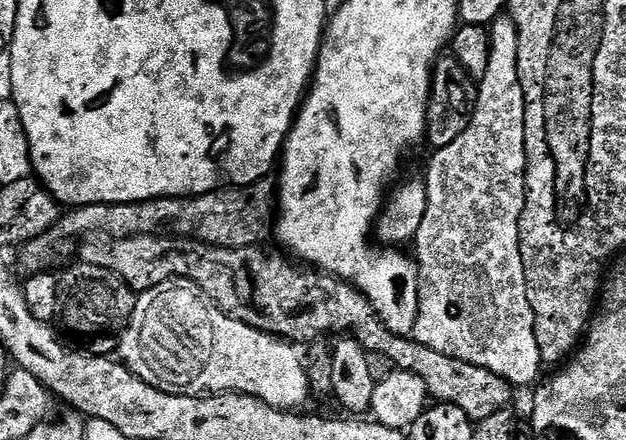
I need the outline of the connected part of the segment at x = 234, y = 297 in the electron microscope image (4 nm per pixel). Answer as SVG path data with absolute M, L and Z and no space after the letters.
M133 236L132 238L126 239L105 239L104 242L96 242L97 240L85 241L80 247L80 256L78 256L79 261L83 264L90 264L96 266L103 266L106 270L110 270L118 277L123 278L124 282L130 289L132 289L136 294L141 294L152 289L160 282L165 280L191 280L196 282L196 286L200 286L200 290L204 290L204 294L208 294L208 298L212 298L212 302L216 302L216 306L220 306L220 310L224 310L232 318L236 318L240 322L244 322L248 326L253 328L261 328L263 332L269 332L271 336L275 338L281 338L287 342L293 342L298 346L309 346L315 342L321 341L323 339L322 332L342 332L338 334L349 334L353 339L360 342L360 346L364 346L364 350L371 354L377 354L379 352L382 356L387 356L391 360L393 367L400 371L410 371L412 374L419 375L420 378L424 380L424 384L427 386L429 395L433 397L435 401L451 404L456 406L460 410L464 410L464 414L468 414L468 418L472 421L483 420L484 418L489 418L491 414L496 414L500 410L505 408L510 408L512 402L510 402L510 392L512 392L512 385L503 378L500 374L494 374L492 370L488 370L484 366L476 366L472 362L464 362L463 360L457 360L452 358L448 354L440 354L436 350L432 350L428 346L424 346L420 341L413 339L408 336L403 336L399 334L395 329L390 328L385 324L384 321L378 316L378 311L372 306L372 302L369 298L362 293L359 288L354 287L353 284L347 282L347 280L341 280L338 276L331 276L329 272L324 272L321 270L315 270L310 266L303 266L301 263L295 262L289 255L283 254L281 251L270 252L266 256L265 247L255 246L253 248L220 248L216 244L203 244L201 240L196 240L193 238L178 238L165 248L164 245L158 244L160 242L158 236Z

